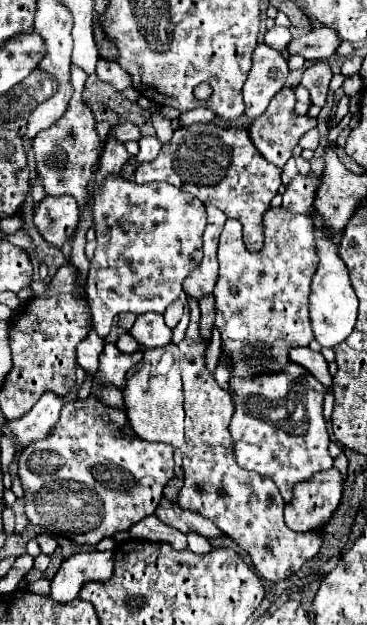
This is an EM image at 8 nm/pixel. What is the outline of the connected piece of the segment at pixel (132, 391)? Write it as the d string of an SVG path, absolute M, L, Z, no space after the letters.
M171 342L163 348L145 350L143 368L131 368L127 376L127 386L123 390L127 418L135 434L147 442L165 442L179 448L183 442L183 386L177 360L177 346Z

